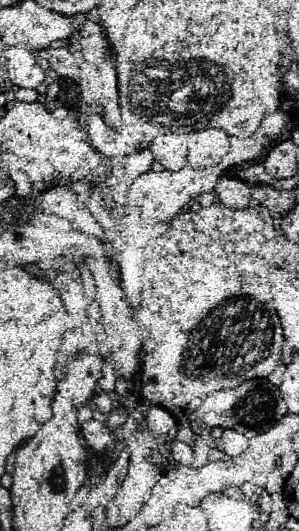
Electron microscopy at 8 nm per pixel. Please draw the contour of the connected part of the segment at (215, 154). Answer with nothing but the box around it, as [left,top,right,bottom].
[186,129,230,169]

